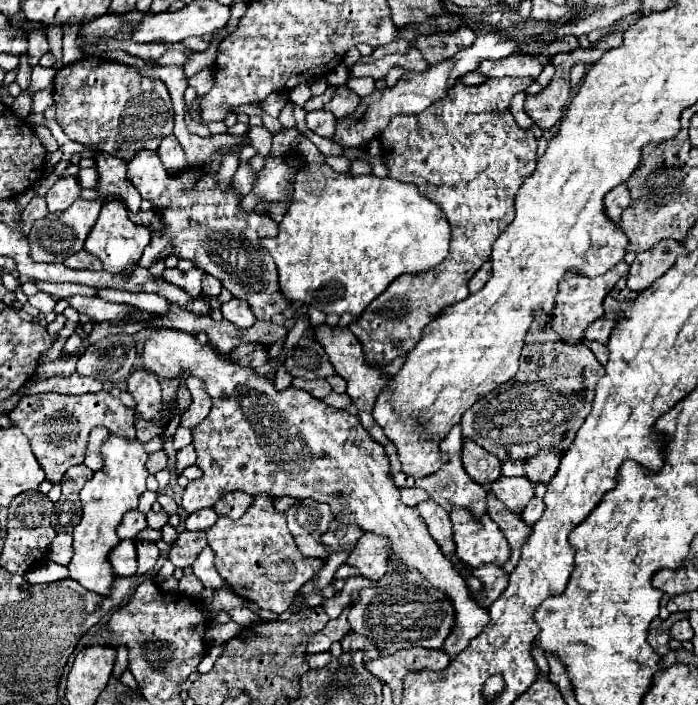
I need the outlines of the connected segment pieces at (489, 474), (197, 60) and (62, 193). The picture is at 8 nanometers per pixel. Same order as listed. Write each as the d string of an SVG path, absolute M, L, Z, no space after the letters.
M464 441L462 447L462 463L466 473L480 485L496 481L500 477L500 461L498 457L492 457L486 449L480 449L474 441Z
M210 47L206 53L194 53L194 55L188 59L188 63L184 64L186 77L189 78L208 67L208 65L212 65L214 59L216 59L216 49L214 49L214 47Z
M60 177L46 193L48 211L66 211L80 197L80 185L76 177Z

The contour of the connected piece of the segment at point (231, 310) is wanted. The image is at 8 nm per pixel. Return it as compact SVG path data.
M232 297L230 301L222 303L220 311L222 311L224 319L228 319L230 323L234 323L236 327L252 327L254 321L256 321L254 313L252 313L252 309L248 305L248 301L244 301L244 299Z

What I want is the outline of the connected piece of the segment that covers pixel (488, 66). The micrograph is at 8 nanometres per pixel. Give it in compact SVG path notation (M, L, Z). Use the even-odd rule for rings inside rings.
M516 49L506 59L480 61L478 71L488 79L492 79L492 77L498 77L498 79L502 79L502 77L532 77L532 79L536 79L542 71L542 65L534 57Z

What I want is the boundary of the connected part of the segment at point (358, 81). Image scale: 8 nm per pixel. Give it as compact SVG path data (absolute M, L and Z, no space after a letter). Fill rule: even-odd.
M371 77L350 78L347 85L361 98L375 90L375 81Z

